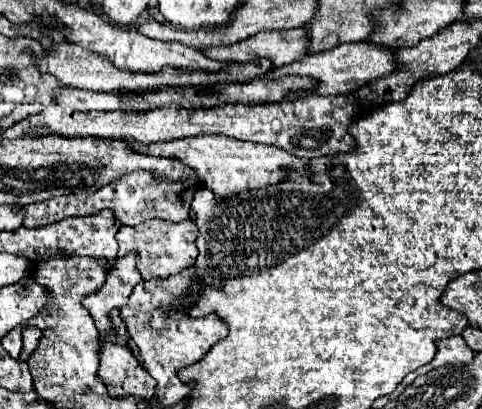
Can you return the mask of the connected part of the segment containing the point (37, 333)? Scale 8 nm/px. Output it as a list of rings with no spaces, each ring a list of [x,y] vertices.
[[[24,326],[24,340],[22,340],[22,356],[18,358],[20,362],[26,362],[30,358],[30,352],[34,352],[36,342],[42,338],[42,330],[38,330],[36,326]]]

